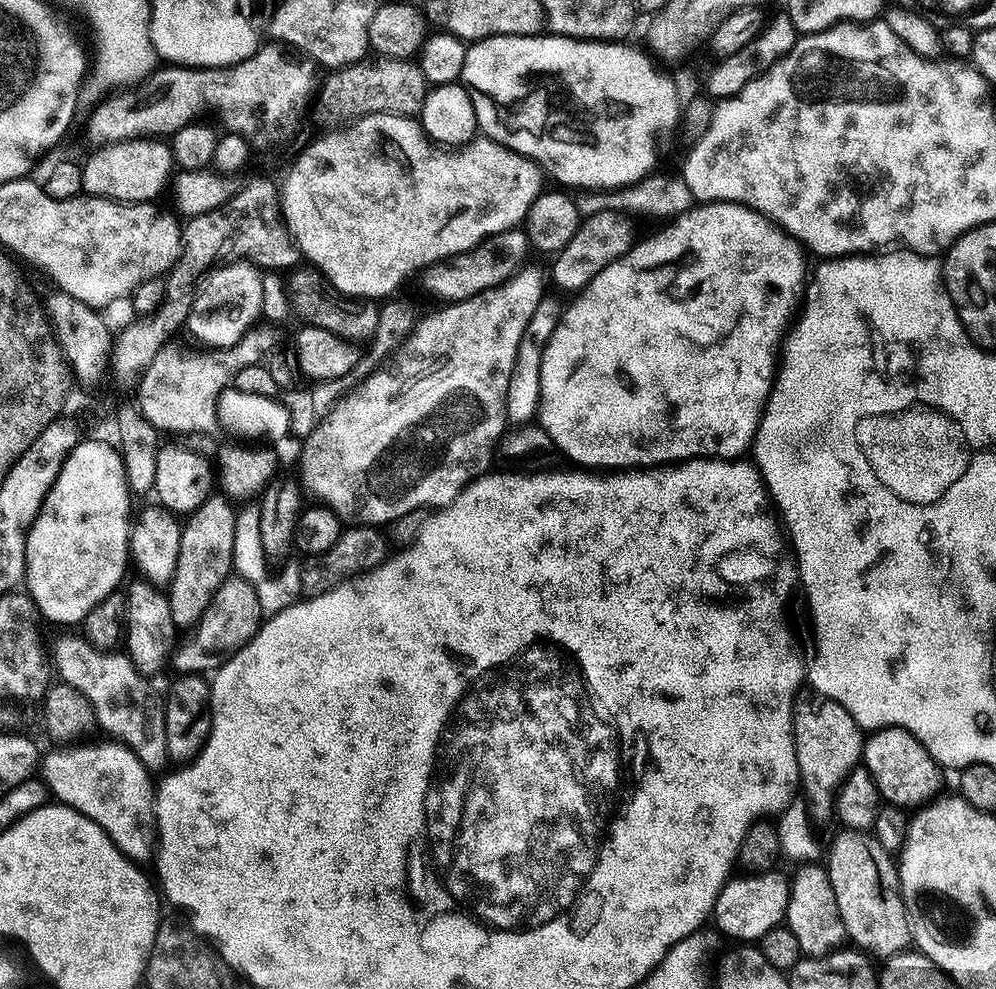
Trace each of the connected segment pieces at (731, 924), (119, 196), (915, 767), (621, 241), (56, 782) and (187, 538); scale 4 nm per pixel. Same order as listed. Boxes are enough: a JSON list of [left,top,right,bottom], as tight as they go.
[[712,870,792,942],[82,138,174,204],[862,728,945,810],[550,212,638,294],[42,742,158,862],[166,494,236,629]]

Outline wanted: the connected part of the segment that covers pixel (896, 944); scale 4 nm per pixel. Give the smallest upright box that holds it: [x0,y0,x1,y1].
[826,830,912,958]

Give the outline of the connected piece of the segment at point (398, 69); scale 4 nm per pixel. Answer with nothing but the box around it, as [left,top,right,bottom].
[318,56,430,118]

